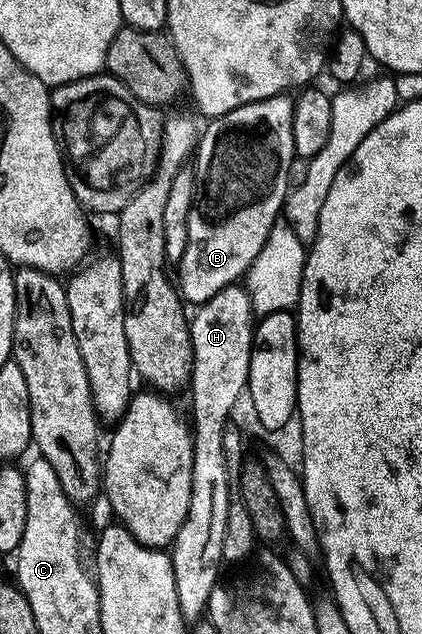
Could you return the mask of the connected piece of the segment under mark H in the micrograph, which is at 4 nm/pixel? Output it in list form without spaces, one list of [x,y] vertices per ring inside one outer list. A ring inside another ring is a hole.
[[[239,284],[228,285],[218,295],[214,295],[199,306],[191,314],[190,332],[192,334],[192,490],[190,491],[190,511],[186,511],[186,519],[173,539],[170,546],[170,556],[174,567],[174,579],[178,591],[178,607],[181,613],[203,614],[208,608],[211,592],[221,580],[220,565],[224,561],[222,555],[222,539],[226,539],[226,515],[230,503],[234,500],[234,489],[228,479],[228,464],[226,451],[222,447],[224,428],[230,423],[228,417],[236,400],[241,400],[248,383],[250,371],[250,355],[252,354],[252,334],[254,332],[254,312],[248,292]]]

